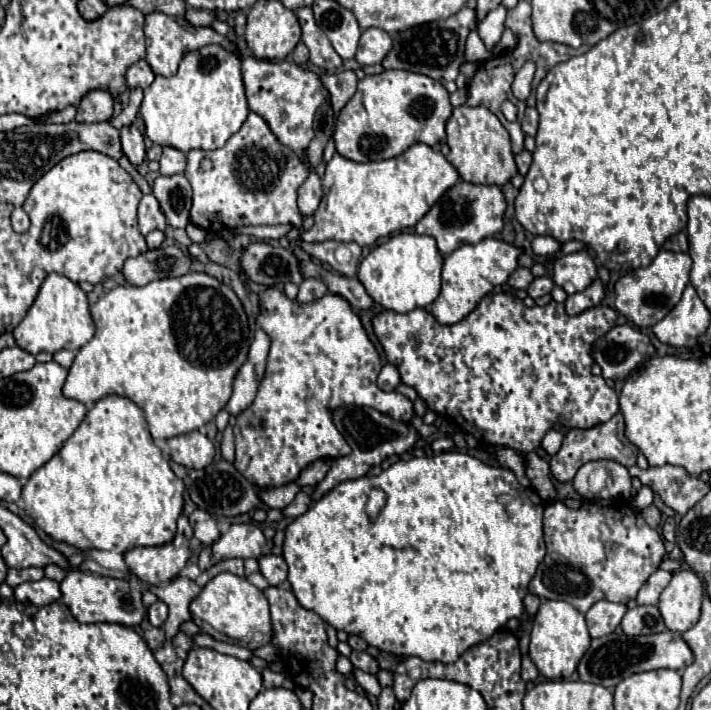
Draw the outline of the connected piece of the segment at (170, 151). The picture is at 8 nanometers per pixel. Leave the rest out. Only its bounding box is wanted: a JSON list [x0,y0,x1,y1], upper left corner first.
[160,147,186,175]

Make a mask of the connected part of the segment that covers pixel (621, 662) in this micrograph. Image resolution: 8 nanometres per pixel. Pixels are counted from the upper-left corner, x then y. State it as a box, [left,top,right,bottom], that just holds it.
[578,631,694,689]

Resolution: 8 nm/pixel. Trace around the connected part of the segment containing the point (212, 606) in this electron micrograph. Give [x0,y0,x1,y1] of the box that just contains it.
[190,573,274,651]

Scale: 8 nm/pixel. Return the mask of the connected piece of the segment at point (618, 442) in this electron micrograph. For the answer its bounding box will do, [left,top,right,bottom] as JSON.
[550,413,638,483]

